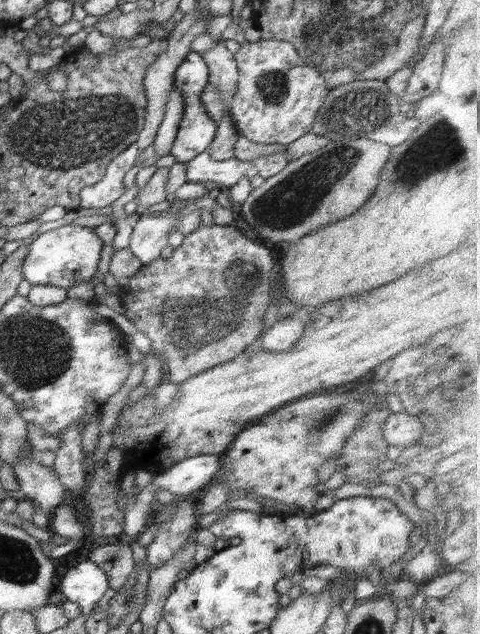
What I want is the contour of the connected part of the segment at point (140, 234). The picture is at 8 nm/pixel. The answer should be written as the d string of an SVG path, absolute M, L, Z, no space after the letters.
M200 209L180 218L179 213L161 215L141 215L133 226L131 242L126 251L133 253L142 264L160 259L160 254L168 245L168 237L177 227L183 235L193 233L200 226Z

